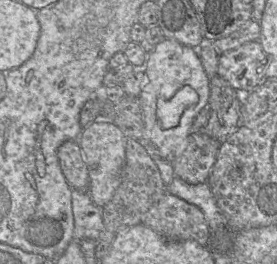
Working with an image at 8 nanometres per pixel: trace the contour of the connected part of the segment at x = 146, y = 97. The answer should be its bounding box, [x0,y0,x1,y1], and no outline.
[139,38,210,161]

